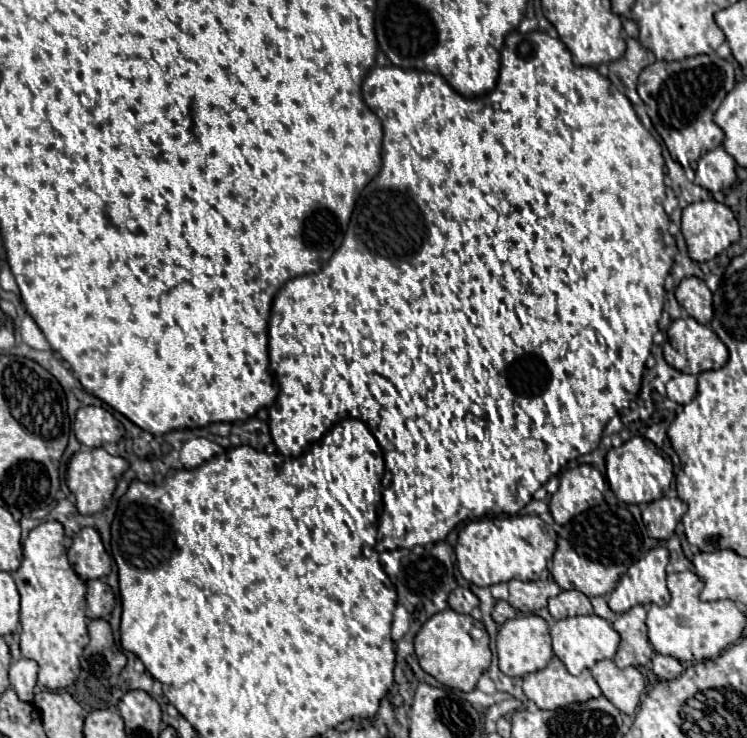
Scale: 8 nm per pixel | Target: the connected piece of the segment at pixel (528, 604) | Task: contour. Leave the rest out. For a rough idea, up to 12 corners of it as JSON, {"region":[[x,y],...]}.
{"region":[[554,580],[511,581],[509,603],[535,613],[561,592]]}

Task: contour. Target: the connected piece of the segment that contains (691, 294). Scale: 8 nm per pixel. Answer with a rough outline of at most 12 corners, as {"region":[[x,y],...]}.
{"region":[[697,277],[683,279],[675,297],[701,325],[713,317],[711,291]]}

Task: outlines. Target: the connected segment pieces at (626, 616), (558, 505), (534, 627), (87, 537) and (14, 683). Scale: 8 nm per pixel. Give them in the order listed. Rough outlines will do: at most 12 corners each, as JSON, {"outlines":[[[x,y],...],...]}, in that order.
{"outlines":[[[635,605],[613,629],[621,635],[615,663],[641,667],[653,655],[646,614]],[[590,464],[567,469],[549,513],[565,525],[602,501],[605,477]],[[505,621],[497,633],[499,669],[523,677],[553,657],[547,621]],[[83,527],[67,557],[83,581],[105,577],[111,559],[97,529]],[[19,659],[9,667],[11,689],[33,701],[37,663]]]}

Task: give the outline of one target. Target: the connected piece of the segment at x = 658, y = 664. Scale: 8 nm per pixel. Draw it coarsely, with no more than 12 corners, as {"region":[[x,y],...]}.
{"region":[[655,655],[653,673],[675,679],[683,667],[675,657]]}

